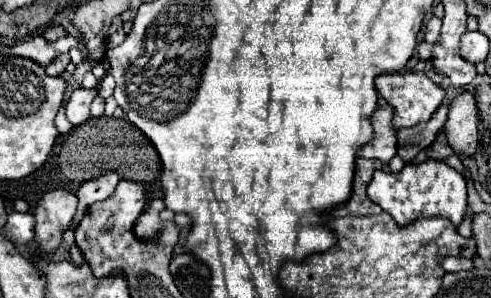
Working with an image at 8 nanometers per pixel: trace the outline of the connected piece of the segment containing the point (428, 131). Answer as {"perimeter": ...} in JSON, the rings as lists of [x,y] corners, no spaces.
{"perimeter":[[[442,104],[428,122],[422,122],[414,128],[402,128],[396,132],[398,138],[398,156],[404,162],[410,162],[420,150],[428,148],[434,138],[438,136],[438,132],[442,130],[442,126],[446,124],[446,116],[448,116],[448,106]]]}

